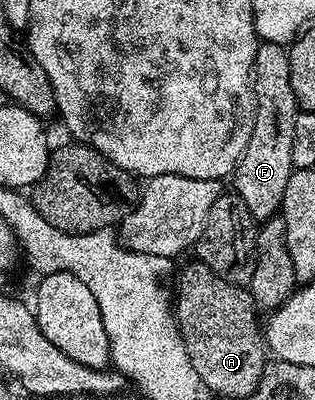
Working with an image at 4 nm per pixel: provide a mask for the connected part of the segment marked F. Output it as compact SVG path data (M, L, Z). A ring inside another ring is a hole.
M269 43L259 44L254 60L254 126L248 139L246 154L238 161L232 174L233 192L238 194L244 203L248 203L248 211L252 211L255 222L267 221L281 210L284 199L284 187L288 184L288 175L294 169L292 163L292 126L296 124L299 113L298 104L292 95L292 75L288 71L289 52L281 45Z

